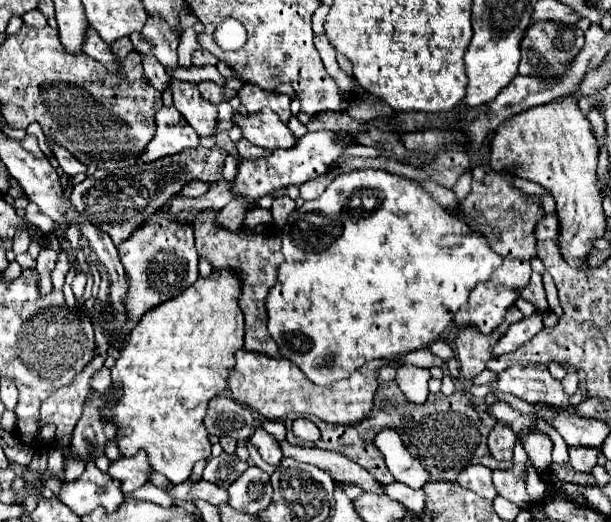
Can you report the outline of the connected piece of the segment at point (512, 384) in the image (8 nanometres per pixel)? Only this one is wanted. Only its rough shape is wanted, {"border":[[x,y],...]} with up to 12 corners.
{"border":[[515,365],[491,381],[527,403],[567,405],[569,395],[543,365]]}

